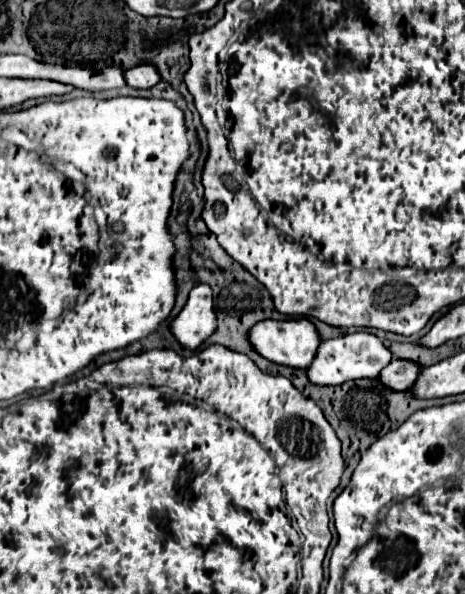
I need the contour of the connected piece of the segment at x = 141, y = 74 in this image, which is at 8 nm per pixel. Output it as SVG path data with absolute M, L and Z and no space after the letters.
M138 64L130 70L126 70L124 76L126 76L126 84L132 88L152 88L162 80L160 72L154 64Z

